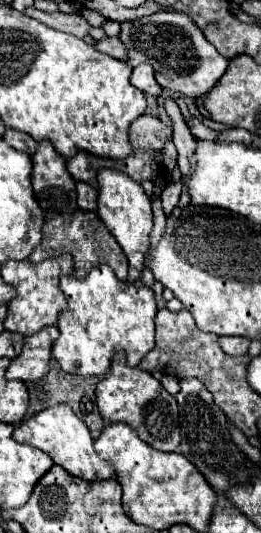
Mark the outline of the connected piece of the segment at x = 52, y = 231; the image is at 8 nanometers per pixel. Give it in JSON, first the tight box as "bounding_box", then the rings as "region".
{"bounding_box":[29,210,127,282],"region":[[[77,210],[77,212],[69,214],[69,220],[63,220],[63,224],[59,224],[59,226],[53,226],[51,222],[45,222],[43,240],[33,250],[29,260],[33,264],[39,264],[45,258],[55,258],[57,254],[71,254],[73,256],[73,260],[75,260],[75,276],[77,278],[85,278],[85,274],[89,274],[89,270],[93,266],[107,264],[107,266],[113,268],[113,272],[117,274],[117,278],[121,282],[127,280],[127,256],[123,254],[121,246],[117,244],[113,234],[105,228],[105,224],[101,222],[101,218],[95,212]]]}

